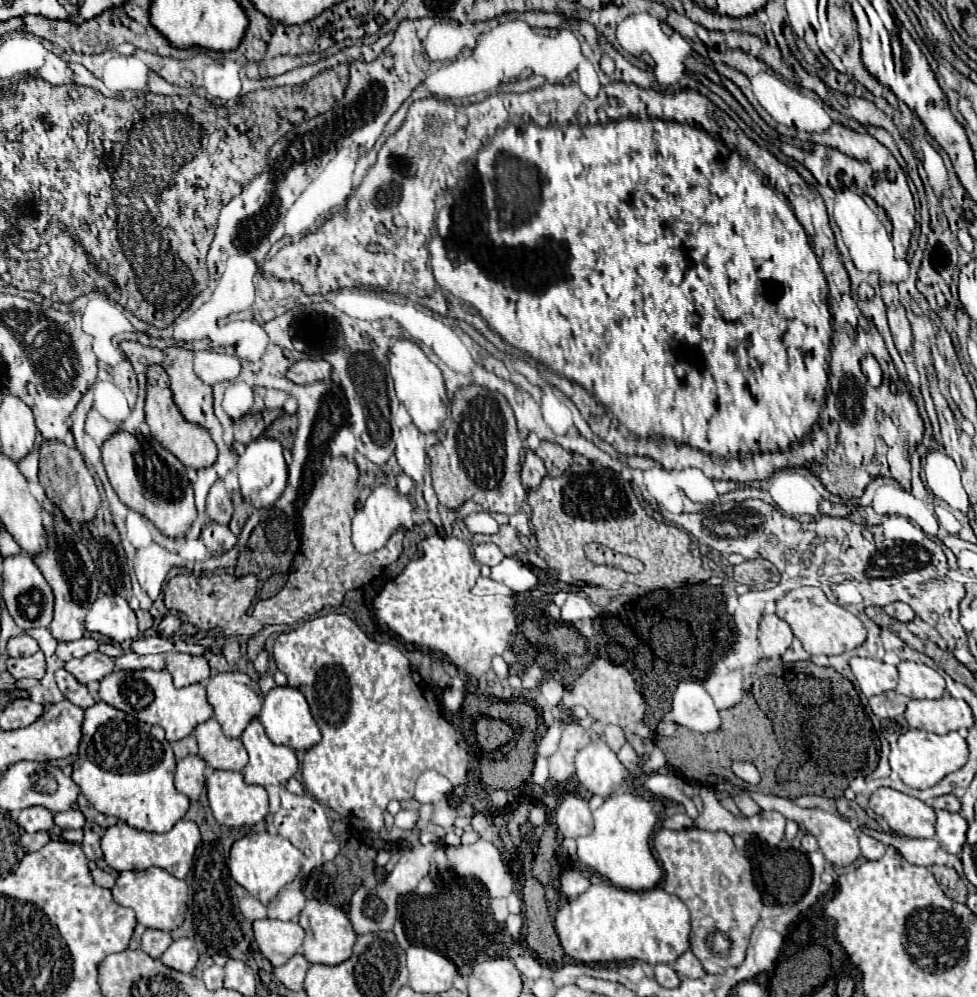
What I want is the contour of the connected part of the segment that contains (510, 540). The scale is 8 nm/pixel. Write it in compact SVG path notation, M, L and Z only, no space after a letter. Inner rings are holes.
M505 527L503 533L499 533L499 535L475 535L473 545L483 543L483 541L491 541L491 543L499 545L505 555L515 555L515 553L519 553L519 551L525 551L525 547L519 543L519 537L517 537L515 531L509 529L509 527Z

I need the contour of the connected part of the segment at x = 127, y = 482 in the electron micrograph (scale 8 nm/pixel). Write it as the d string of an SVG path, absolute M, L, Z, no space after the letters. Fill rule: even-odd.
M125 431L111 435L103 443L101 451L109 483L129 509L151 519L153 525L167 537L181 537L187 533L197 517L197 509L185 465L173 453L169 453L153 437L137 437Z

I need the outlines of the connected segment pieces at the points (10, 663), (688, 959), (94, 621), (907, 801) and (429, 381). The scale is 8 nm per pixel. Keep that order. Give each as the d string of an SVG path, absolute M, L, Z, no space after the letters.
M37 651L35 655L29 657L9 657L7 659L7 671L15 677L15 679L23 679L23 677L33 677L33 679L41 679L45 675L45 655L43 651Z
M685 951L677 961L675 961L675 971L681 975L681 977L689 977L689 979L699 979L705 975L705 969L701 965L701 961L691 953L691 951Z
M99 595L87 613L85 629L103 633L117 643L139 635L135 611L121 595Z
M879 787L869 797L869 807L875 815L883 817L889 823L889 827L899 835L919 839L935 837L933 807L911 795L905 795L889 787Z
M397 339L389 349L389 369L395 383L397 399L407 407L417 429L421 433L437 431L443 425L443 419L447 413L447 405L445 405L447 393L445 393L445 383L439 367L427 359L427 355L421 351L421 347L415 341Z

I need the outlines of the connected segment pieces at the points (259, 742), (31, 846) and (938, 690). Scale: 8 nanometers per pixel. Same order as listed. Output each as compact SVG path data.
M253 719L247 725L241 741L249 753L249 763L243 769L243 777L249 785L285 785L299 771L295 751L271 743L259 719Z
M23 833L21 835L21 845L25 847L25 851L39 851L45 843L49 841L49 833Z
M901 661L897 693L911 699L937 699L945 693L945 679L925 663Z

